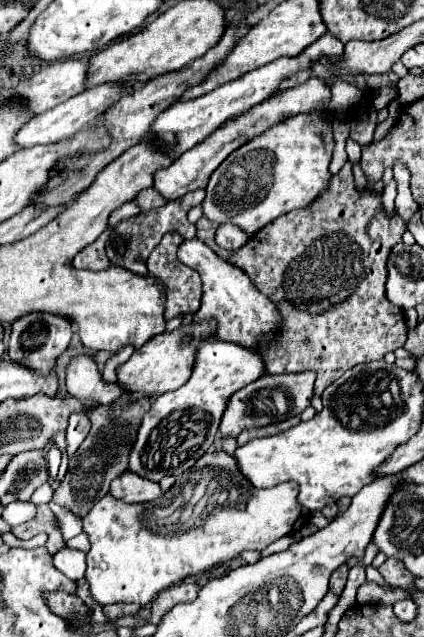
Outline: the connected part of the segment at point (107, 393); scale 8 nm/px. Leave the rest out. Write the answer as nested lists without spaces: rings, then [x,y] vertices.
[[[86,355],[70,361],[66,369],[66,387],[78,401],[94,401],[100,405],[110,405],[124,395],[124,389],[120,389],[118,383],[106,383],[102,379],[96,363]]]

